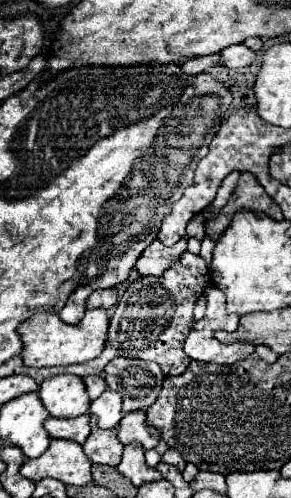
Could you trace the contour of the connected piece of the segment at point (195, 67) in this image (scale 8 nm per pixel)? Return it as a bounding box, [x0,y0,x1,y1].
[182,52,220,74]

